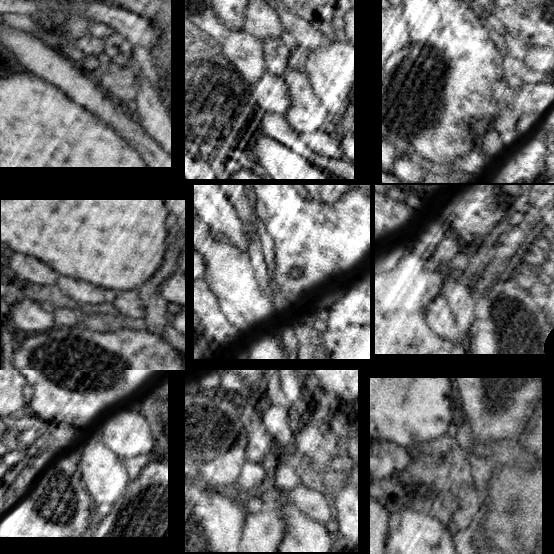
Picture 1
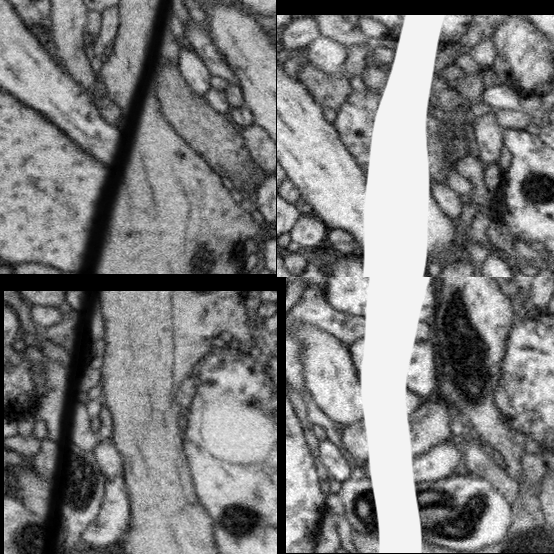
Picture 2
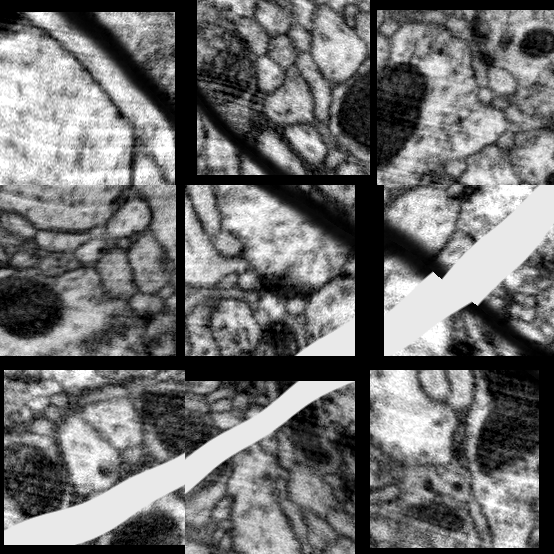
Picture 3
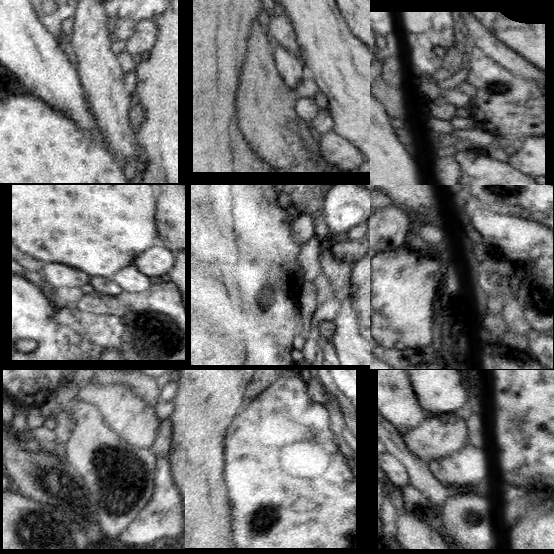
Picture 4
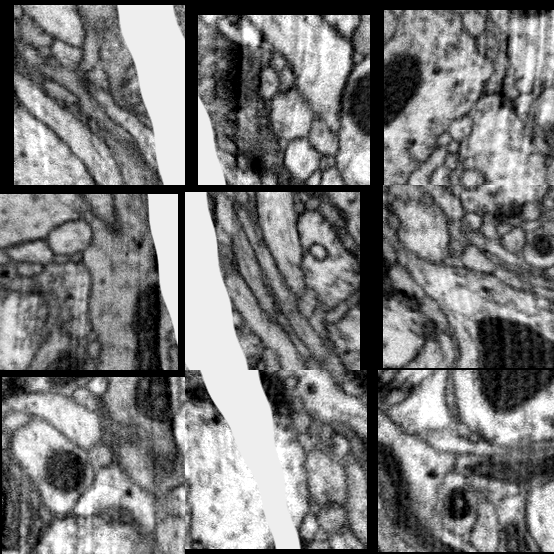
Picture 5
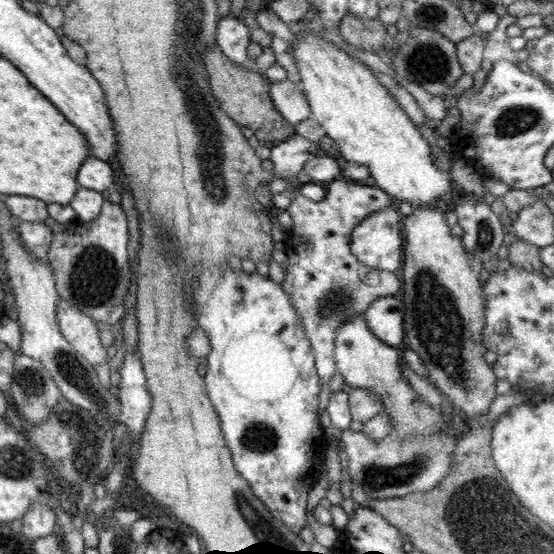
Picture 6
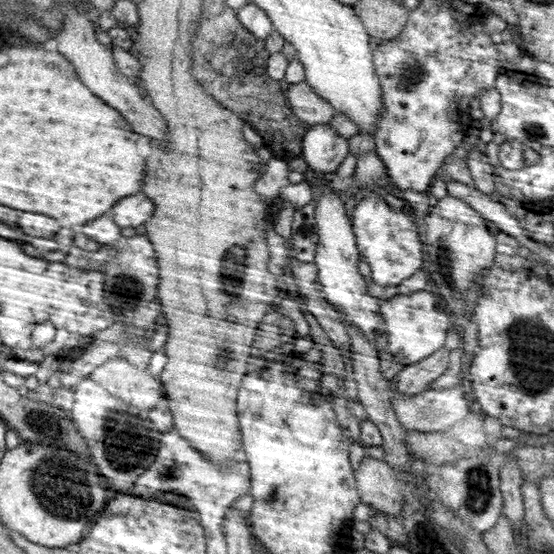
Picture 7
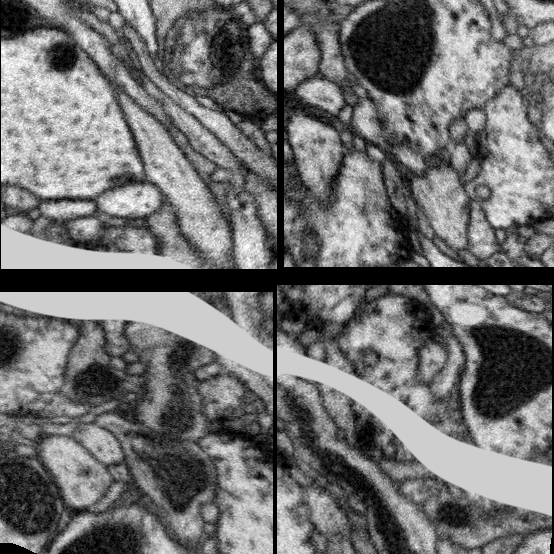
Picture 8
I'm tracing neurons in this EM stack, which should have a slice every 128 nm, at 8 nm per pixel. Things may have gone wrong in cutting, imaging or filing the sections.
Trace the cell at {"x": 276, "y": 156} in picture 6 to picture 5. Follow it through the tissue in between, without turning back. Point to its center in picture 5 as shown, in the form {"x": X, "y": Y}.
{"x": 300, "y": 161}

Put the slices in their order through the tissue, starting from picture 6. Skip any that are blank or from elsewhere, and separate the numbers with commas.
6, 2, 4, 7, 5, 8, 3, 1

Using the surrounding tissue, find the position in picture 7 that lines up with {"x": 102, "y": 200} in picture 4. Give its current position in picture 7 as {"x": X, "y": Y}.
{"x": 75, "y": 150}

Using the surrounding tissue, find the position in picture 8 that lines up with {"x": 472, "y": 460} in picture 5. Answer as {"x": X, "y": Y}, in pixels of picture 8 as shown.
{"x": 458, "y": 505}

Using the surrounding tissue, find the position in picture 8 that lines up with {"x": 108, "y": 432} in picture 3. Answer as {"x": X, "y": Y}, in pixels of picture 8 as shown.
{"x": 100, "y": 460}

